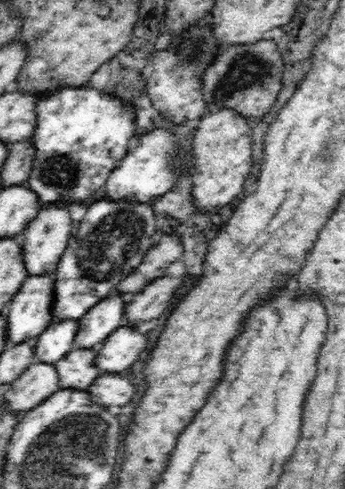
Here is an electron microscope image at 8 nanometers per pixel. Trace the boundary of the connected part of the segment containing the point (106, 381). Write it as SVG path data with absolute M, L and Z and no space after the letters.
M103 374L99 375L87 391L91 391L93 401L101 403L102 406L123 406L133 400L135 385L133 375Z

